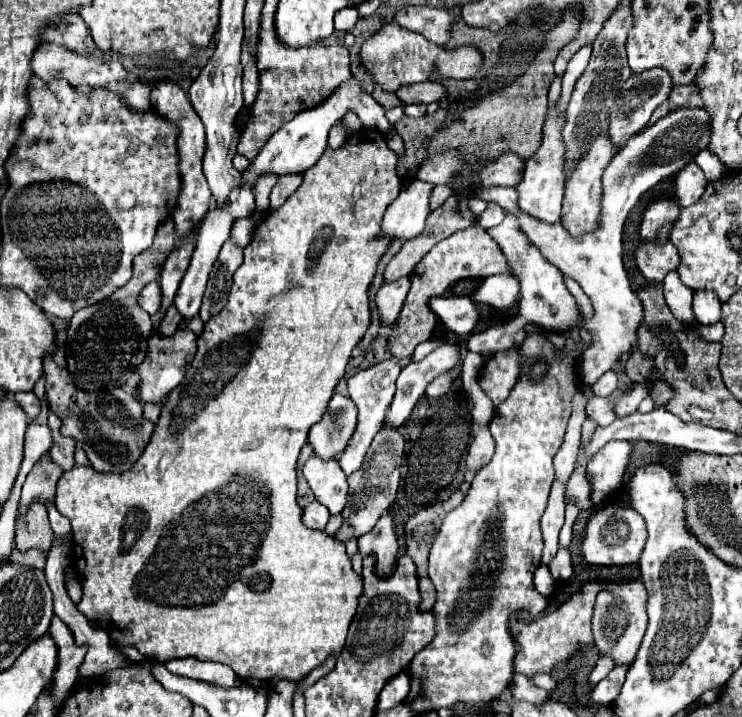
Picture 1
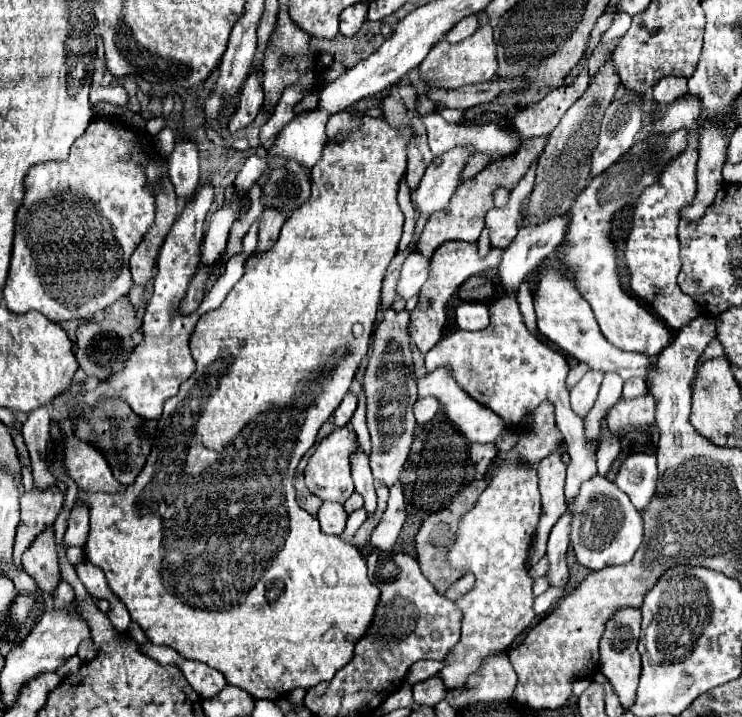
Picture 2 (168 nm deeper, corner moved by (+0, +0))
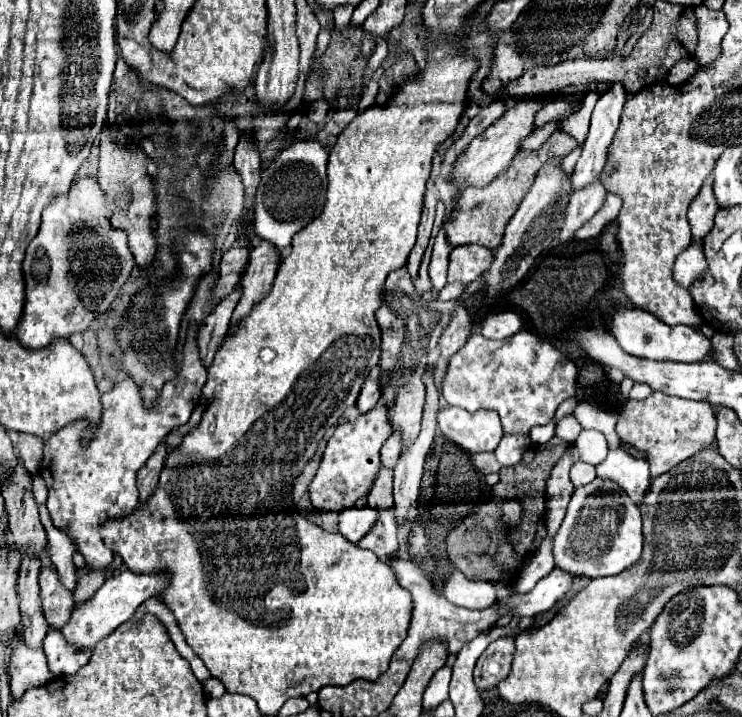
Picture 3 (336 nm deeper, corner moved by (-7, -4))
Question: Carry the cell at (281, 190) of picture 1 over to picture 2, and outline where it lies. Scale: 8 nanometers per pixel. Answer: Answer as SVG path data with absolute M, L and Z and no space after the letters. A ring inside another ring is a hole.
M266 208L262 212L262 218L260 218L260 244L258 244L256 252L262 252L262 250L268 250L270 246L274 246L284 220L286 220L286 216L282 216L280 210Z

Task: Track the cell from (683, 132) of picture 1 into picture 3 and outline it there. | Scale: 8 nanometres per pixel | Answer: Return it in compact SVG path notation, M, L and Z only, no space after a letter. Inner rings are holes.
M619 310L611 318L611 334L619 346L633 356L649 360L671 360L671 362L705 362L713 356L711 342L693 326L675 324L669 326L657 316L645 310Z

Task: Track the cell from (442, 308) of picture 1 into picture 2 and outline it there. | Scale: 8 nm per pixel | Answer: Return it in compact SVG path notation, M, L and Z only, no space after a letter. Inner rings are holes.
M462 302L456 308L456 324L462 330L482 330L490 324L488 304L484 302Z

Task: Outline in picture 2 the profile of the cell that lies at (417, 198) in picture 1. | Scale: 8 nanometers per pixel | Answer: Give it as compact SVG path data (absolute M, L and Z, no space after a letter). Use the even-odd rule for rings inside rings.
M454 148L432 160L418 188L410 192L412 206L418 214L432 216L448 206L450 196L460 184L460 170L470 154L472 150L468 148Z

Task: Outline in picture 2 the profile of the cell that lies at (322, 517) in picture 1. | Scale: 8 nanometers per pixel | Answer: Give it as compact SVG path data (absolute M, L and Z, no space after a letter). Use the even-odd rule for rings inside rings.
M324 502L316 514L318 522L320 522L320 530L324 534L336 534L340 536L342 530L344 530L344 524L346 524L346 512L344 512L344 506L338 504L338 502Z

